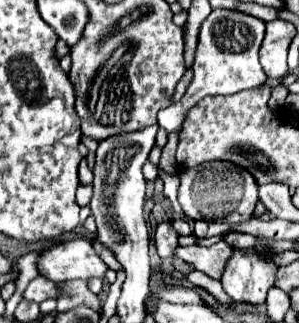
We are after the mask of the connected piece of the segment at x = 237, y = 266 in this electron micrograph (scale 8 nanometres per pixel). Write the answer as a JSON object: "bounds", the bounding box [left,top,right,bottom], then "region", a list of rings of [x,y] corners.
{"bounds":[220,249,276,305],"region":[[[234,249],[220,283],[234,301],[258,305],[266,301],[266,293],[274,285],[276,269],[272,259],[254,249]]]}

